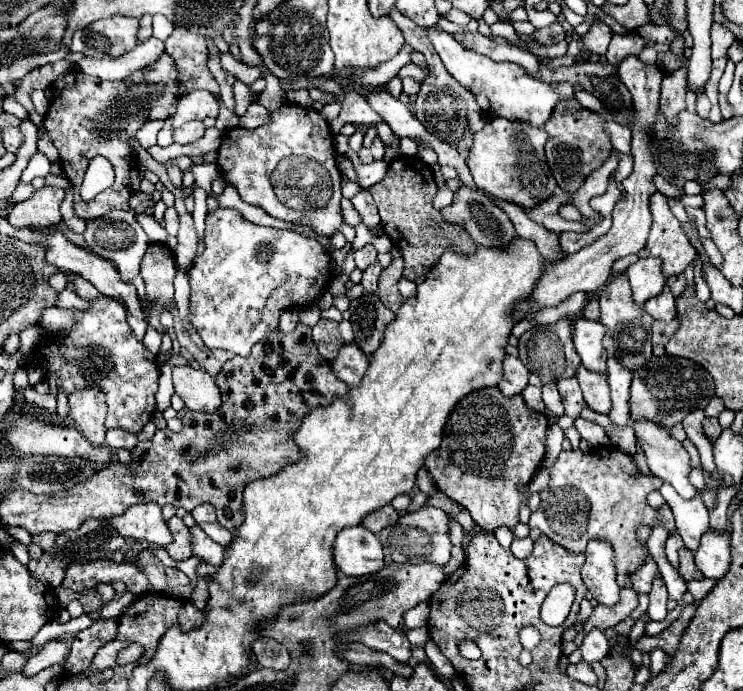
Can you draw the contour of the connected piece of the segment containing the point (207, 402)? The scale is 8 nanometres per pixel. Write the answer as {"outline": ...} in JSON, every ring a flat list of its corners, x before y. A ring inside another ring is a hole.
{"outline":[[173,366,175,394,181,396,187,410,217,412,221,408,221,390,215,378,193,366]]}

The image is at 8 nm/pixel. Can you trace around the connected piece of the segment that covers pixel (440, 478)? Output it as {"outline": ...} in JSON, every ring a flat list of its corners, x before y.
{"outline":[[479,388,477,392,469,392,469,396,463,396,463,400,457,402,457,408,453,408,443,428,443,442,425,458,425,468,429,470,437,488,443,494,469,510,471,518,479,528,493,532,499,526,507,526,509,530,513,530,519,522,519,504,525,498,525,494,517,490,517,484,527,484,535,476,545,456,547,428,547,416,527,408,521,394,501,396,499,388]]}

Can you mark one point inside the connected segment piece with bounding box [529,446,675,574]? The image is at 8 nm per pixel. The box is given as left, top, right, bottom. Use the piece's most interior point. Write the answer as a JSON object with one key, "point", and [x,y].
{"point":[605,484]}

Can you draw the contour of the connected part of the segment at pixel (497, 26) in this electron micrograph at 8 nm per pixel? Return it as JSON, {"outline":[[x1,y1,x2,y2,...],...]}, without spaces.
{"outline":[[498,22,490,26,490,30,494,36,508,39,510,42,519,45,523,51,528,51,523,45,521,39,517,36,514,27,509,23]]}

